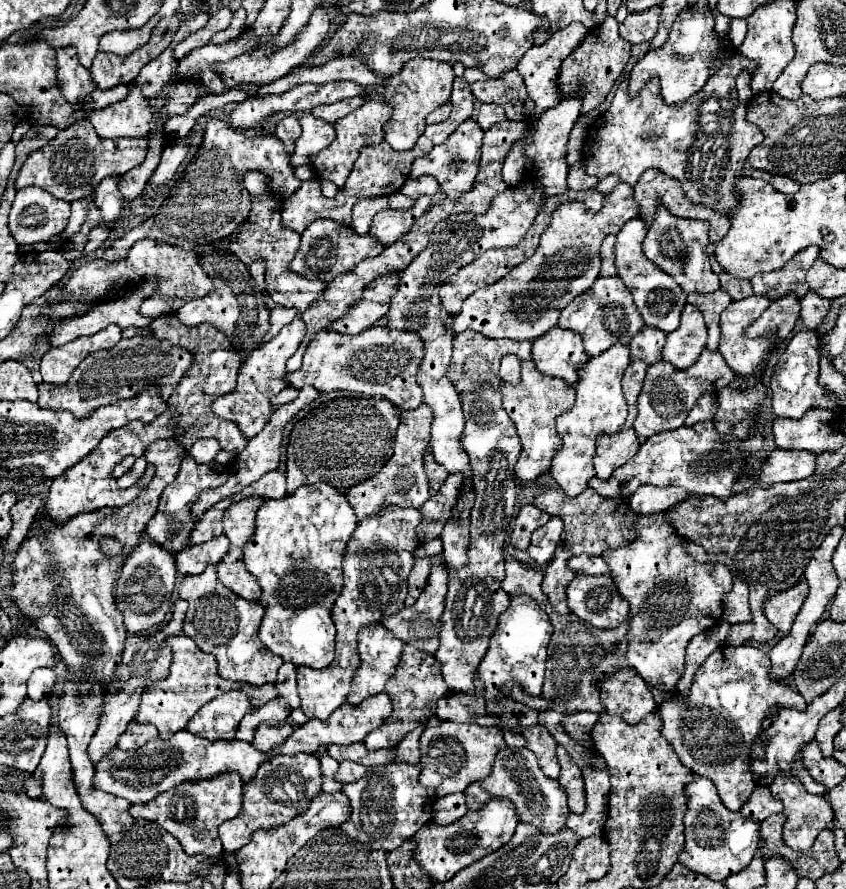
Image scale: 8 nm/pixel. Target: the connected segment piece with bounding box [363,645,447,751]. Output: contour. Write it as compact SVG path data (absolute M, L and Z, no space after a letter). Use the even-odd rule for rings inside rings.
M405 645L403 647L403 657L397 665L397 671L391 677L391 681L387 683L385 691L389 693L393 705L399 707L399 721L391 721L383 729L371 731L363 741L367 751L379 751L379 749L385 749L385 747L391 749L409 731L417 729L419 725L425 725L431 717L435 717L437 701L447 693L445 681L441 679L441 663L437 663L437 659L433 659L433 655L429 655L425 651L419 651L413 645Z

